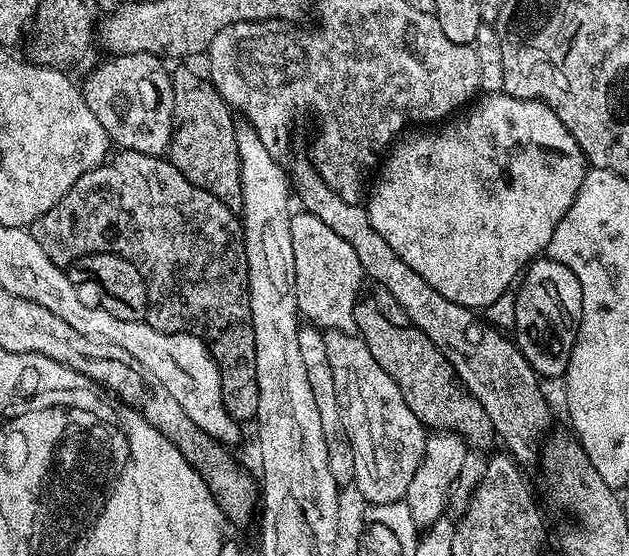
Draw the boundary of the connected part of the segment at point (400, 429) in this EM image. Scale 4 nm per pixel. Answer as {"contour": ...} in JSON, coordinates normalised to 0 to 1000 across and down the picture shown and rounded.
{"contour":[[[521,594],[515,597],[515,606],[518,608],[518,637],[525,644],[525,673],[531,673],[531,709],[537,709],[537,730],[547,754],[547,772],[553,782],[556,802],[563,809],[563,878],[572,883],[576,897],[585,899],[583,905],[587,908],[625,906],[634,899],[642,899],[652,881],[652,867],[658,860],[658,845],[665,845],[665,838],[674,822],[677,772],[658,745],[658,737],[652,737],[652,730],[645,730],[645,716],[639,716],[639,701],[633,701],[633,687],[626,687],[626,680],[620,680],[620,673],[614,673],[614,665],[607,665],[607,658],[601,658],[601,651],[595,651],[595,637],[588,637],[582,615],[572,610],[571,603],[558,597]]]}

